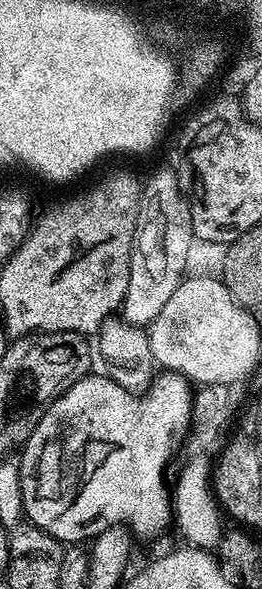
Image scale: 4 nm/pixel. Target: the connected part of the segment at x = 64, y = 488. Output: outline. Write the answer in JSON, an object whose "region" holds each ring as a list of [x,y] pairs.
{"region":[[[92,372],[87,377],[77,380],[77,384],[73,384],[73,388],[69,388],[52,406],[47,407],[45,416],[41,416],[37,428],[21,447],[23,458],[18,459],[21,500],[26,521],[64,544],[86,543],[88,540],[96,538],[110,525],[119,523],[126,523],[130,527],[132,535],[148,534],[149,537],[155,538],[173,522],[173,498],[169,493],[169,482],[163,479],[163,473],[166,472],[167,465],[170,464],[171,457],[175,454],[175,445],[178,444],[179,438],[186,439],[191,428],[192,383],[178,373],[163,372],[151,381],[151,387],[148,388],[146,394],[137,395],[125,392],[125,388],[121,388],[121,384],[117,384],[112,378],[106,377],[102,373],[99,374]]]}

